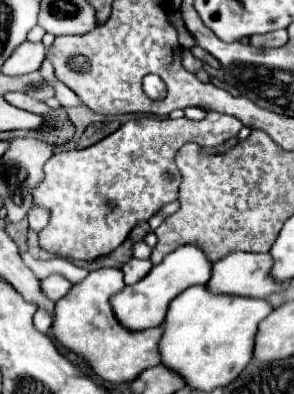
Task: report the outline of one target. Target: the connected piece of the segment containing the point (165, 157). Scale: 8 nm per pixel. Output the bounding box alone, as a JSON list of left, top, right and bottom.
[34,111,242,261]

